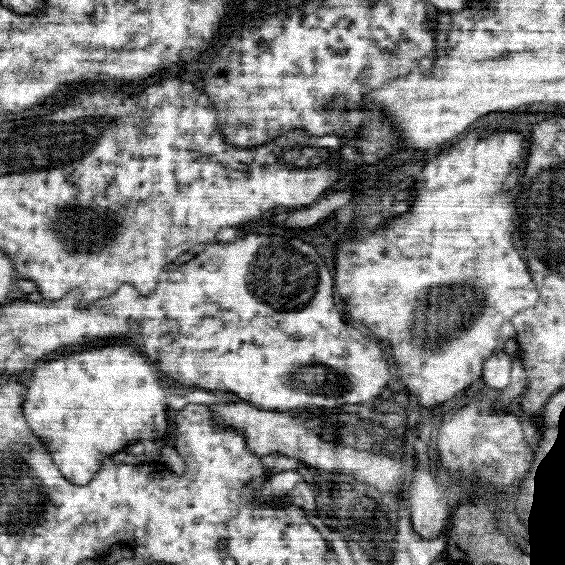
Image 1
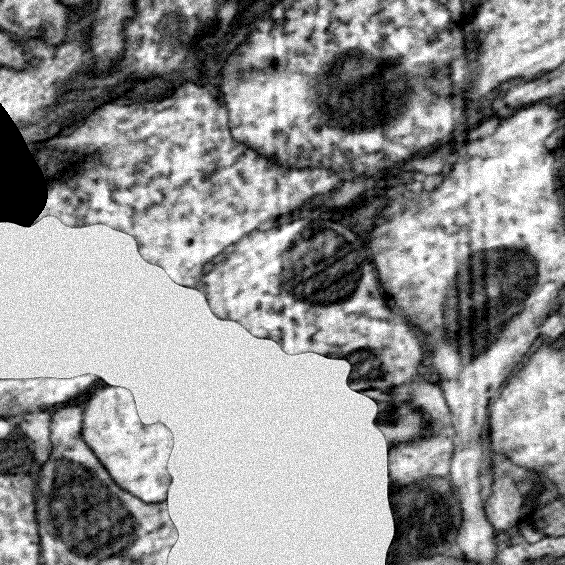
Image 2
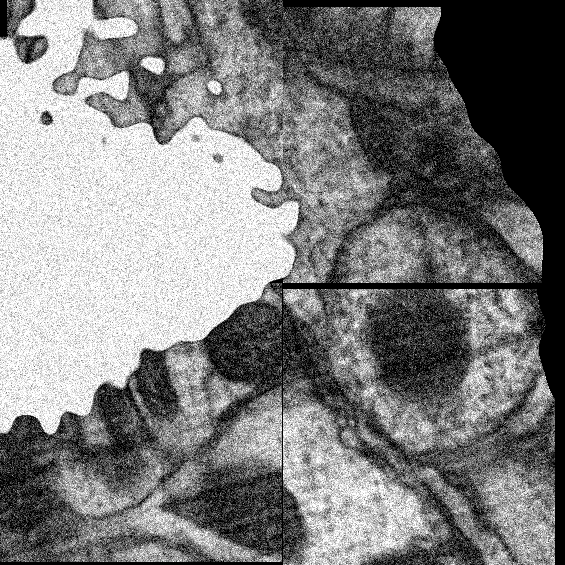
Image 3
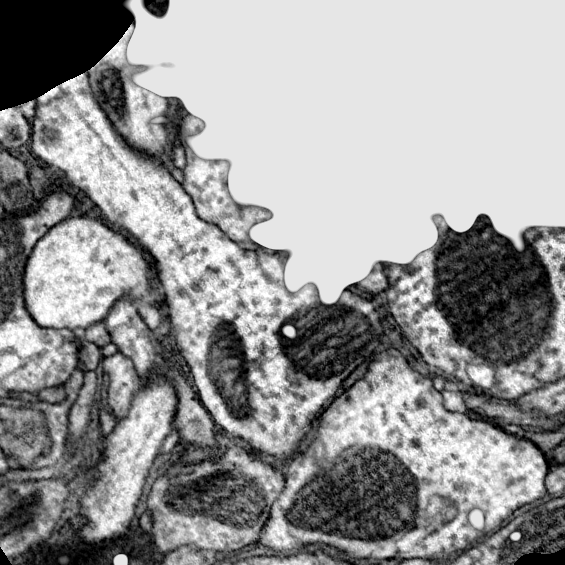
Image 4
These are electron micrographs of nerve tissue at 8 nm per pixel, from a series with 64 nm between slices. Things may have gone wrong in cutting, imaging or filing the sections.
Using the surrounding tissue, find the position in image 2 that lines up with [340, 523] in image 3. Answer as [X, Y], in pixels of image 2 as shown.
[513, 211]

